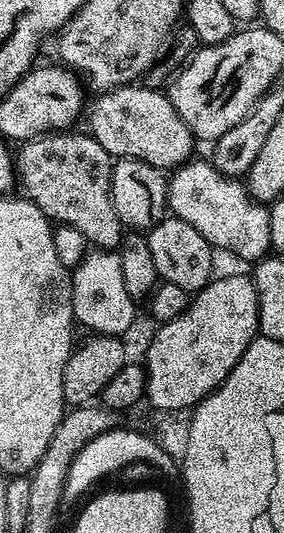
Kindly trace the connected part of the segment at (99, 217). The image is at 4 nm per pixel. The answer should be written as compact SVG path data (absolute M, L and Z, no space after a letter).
M55 132L43 134L41 138L32 138L21 143L16 150L16 178L24 189L25 197L44 212L51 223L70 225L82 232L91 247L99 250L114 250L122 245L124 227L116 216L116 208L112 204L110 181L114 171L115 159L100 146L89 133Z

